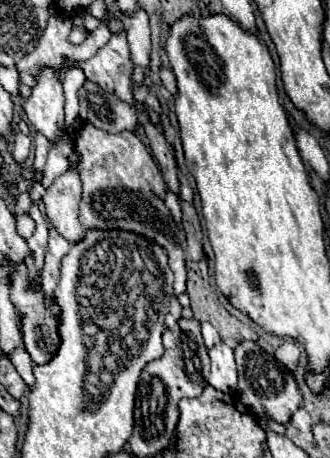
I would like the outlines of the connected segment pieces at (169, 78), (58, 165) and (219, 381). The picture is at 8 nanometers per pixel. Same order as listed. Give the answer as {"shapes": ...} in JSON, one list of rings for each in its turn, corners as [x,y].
{"shapes":[[[[162,68],[162,72],[160,72],[160,78],[162,78],[162,84],[164,84],[164,88],[166,88],[166,90],[168,90],[172,96],[176,96],[178,88],[176,88],[176,78],[174,78],[172,70],[170,70],[170,68]]],[[[68,134],[62,136],[62,140],[58,144],[52,144],[52,150],[48,154],[48,162],[46,162],[46,170],[44,170],[44,178],[42,178],[42,186],[48,188],[52,184],[52,180],[56,176],[60,176],[62,172],[66,172],[68,168],[68,156],[72,152],[72,140]]],[[[220,342],[208,354],[212,360],[212,372],[210,372],[208,384],[220,392],[234,392],[236,390],[236,364],[234,364],[232,348]]]]}

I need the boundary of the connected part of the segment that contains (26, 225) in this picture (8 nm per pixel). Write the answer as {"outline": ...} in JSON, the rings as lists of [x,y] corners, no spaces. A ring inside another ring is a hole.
{"outline":[[[18,214],[18,216],[16,216],[16,228],[18,228],[18,234],[20,234],[22,238],[30,238],[30,236],[34,234],[36,224],[34,224],[34,220],[30,218],[30,214]]]}

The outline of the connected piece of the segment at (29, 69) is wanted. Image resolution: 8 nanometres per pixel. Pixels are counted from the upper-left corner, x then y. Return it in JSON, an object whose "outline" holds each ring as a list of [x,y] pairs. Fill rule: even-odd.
{"outline":[[[54,14],[54,16],[50,16],[50,20],[48,20],[48,28],[44,30],[44,44],[42,44],[42,48],[36,48],[30,56],[26,56],[22,62],[18,62],[16,66],[18,66],[18,70],[20,70],[20,76],[22,76],[22,80],[24,80],[24,84],[34,84],[34,78],[40,74],[40,70],[42,68],[46,68],[48,64],[50,64],[50,68],[54,68],[56,72],[58,72],[58,78],[60,80],[64,80],[64,74],[66,74],[66,68],[70,66],[70,64],[78,64],[78,62],[84,62],[84,60],[88,60],[88,58],[92,58],[96,52],[98,52],[98,48],[102,48],[108,40],[110,40],[110,30],[108,30],[108,26],[106,26],[106,20],[102,20],[100,22],[100,26],[86,38],[86,42],[84,44],[80,44],[80,46],[74,46],[74,44],[70,44],[68,42],[68,16],[64,16],[64,14]]]}

